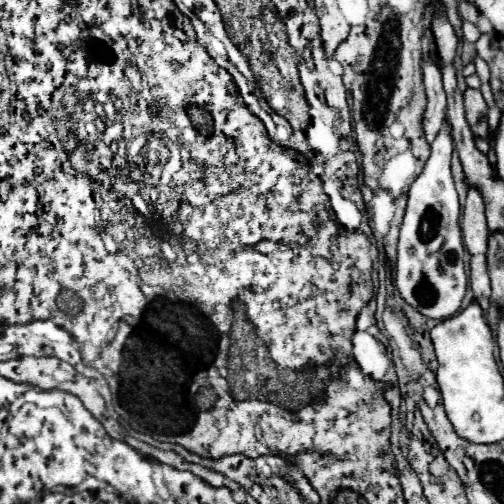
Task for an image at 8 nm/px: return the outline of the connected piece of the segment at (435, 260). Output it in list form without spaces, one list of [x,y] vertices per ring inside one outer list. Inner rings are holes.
[[[444,120],[438,136],[432,142],[432,154],[414,180],[408,192],[406,216],[398,238],[398,262],[396,262],[396,286],[412,308],[428,318],[450,318],[458,312],[466,292],[464,272],[464,244],[460,232],[460,204],[450,174],[452,156],[452,128]]]

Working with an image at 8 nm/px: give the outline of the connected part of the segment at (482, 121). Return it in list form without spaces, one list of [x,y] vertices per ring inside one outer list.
[[[466,88],[464,90],[464,110],[466,110],[466,120],[474,132],[474,136],[486,138],[488,136],[488,116],[486,116],[486,102],[480,94],[480,90]]]

